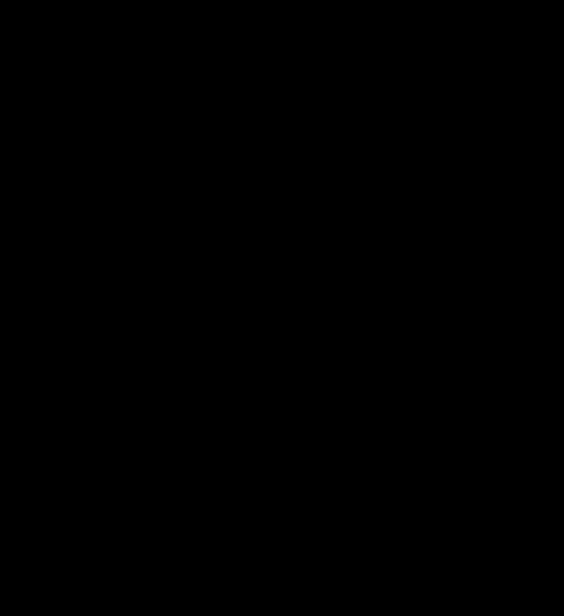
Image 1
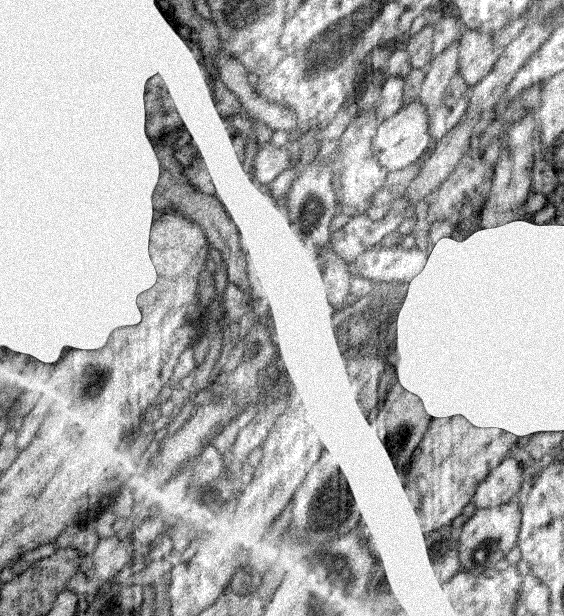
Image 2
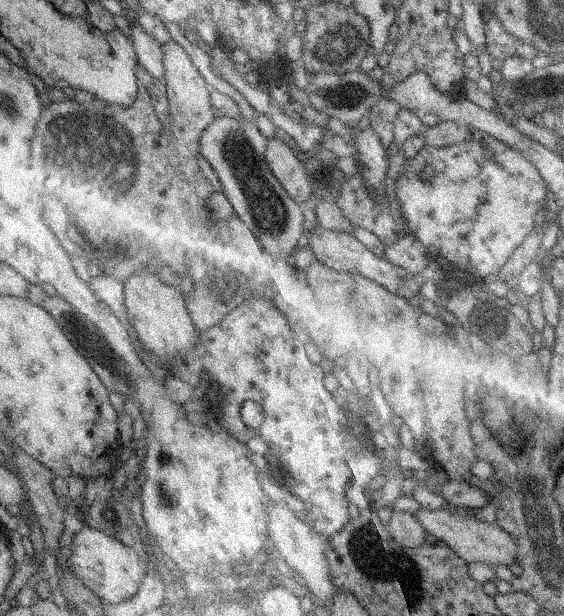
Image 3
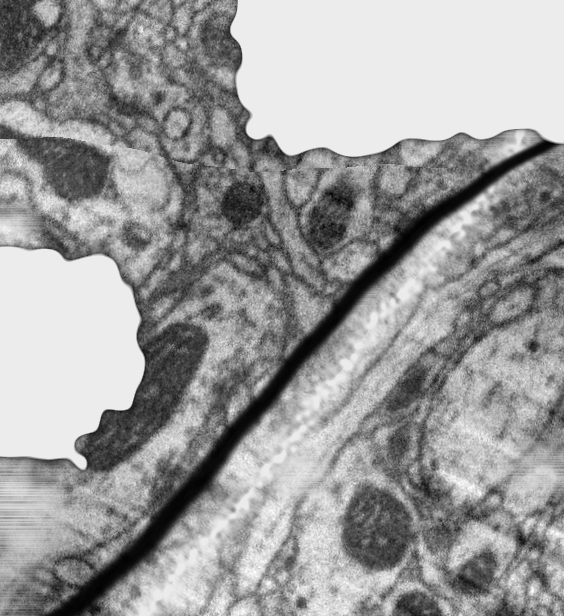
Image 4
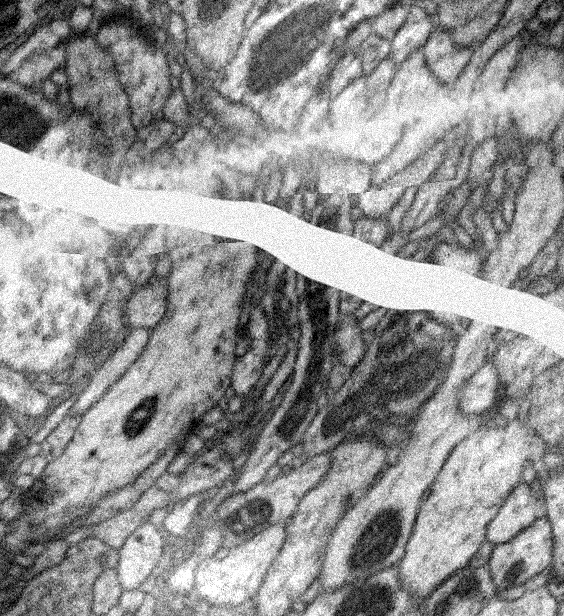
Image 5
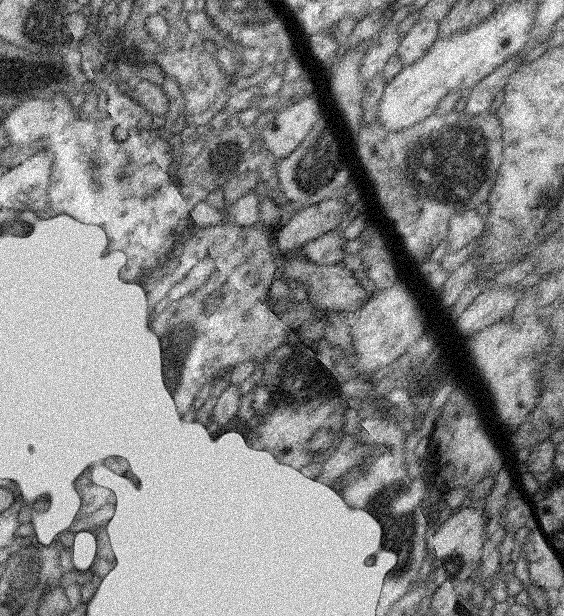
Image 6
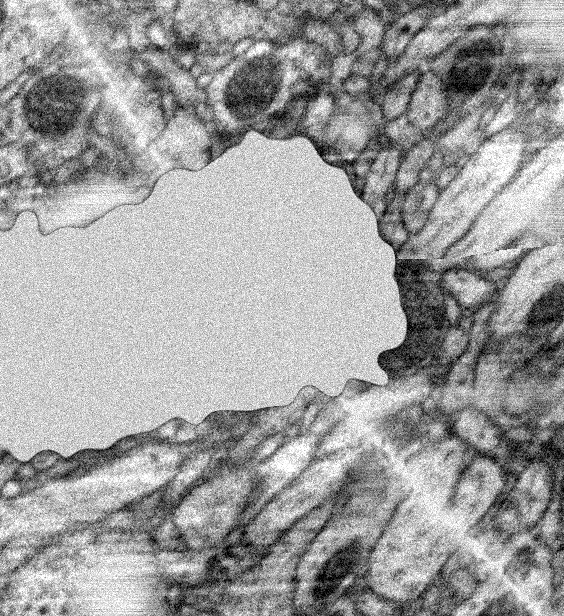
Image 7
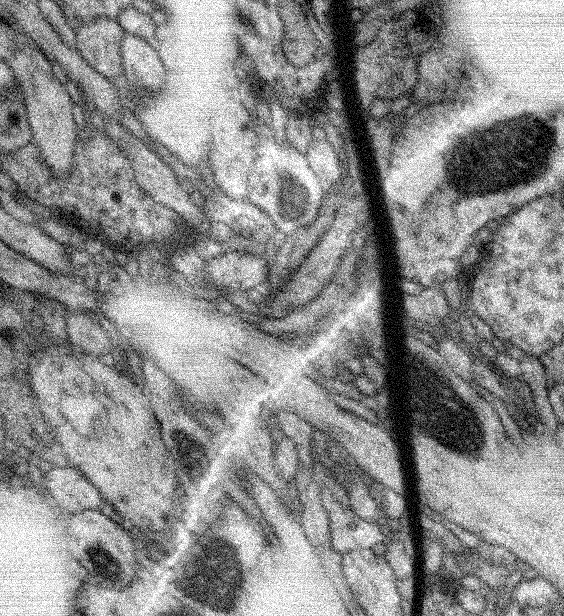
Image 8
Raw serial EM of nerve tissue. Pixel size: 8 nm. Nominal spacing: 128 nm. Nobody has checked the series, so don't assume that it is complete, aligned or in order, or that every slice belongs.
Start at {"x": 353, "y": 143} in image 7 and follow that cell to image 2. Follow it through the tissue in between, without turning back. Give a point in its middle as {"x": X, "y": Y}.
{"x": 392, "y": 98}

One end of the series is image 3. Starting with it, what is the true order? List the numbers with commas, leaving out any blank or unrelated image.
3, 6, 4, 8, 2, 5, 7

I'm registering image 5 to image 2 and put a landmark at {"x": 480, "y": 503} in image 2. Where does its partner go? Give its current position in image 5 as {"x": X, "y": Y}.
{"x": 503, "y": 534}

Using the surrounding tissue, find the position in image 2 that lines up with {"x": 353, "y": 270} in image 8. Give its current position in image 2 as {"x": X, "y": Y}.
{"x": 220, "y": 284}

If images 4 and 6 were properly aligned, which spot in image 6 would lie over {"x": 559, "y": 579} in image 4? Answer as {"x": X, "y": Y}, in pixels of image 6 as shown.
{"x": 539, "y": 568}

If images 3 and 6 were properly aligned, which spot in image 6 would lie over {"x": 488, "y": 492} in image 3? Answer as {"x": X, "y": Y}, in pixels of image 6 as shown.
{"x": 94, "y": 491}

